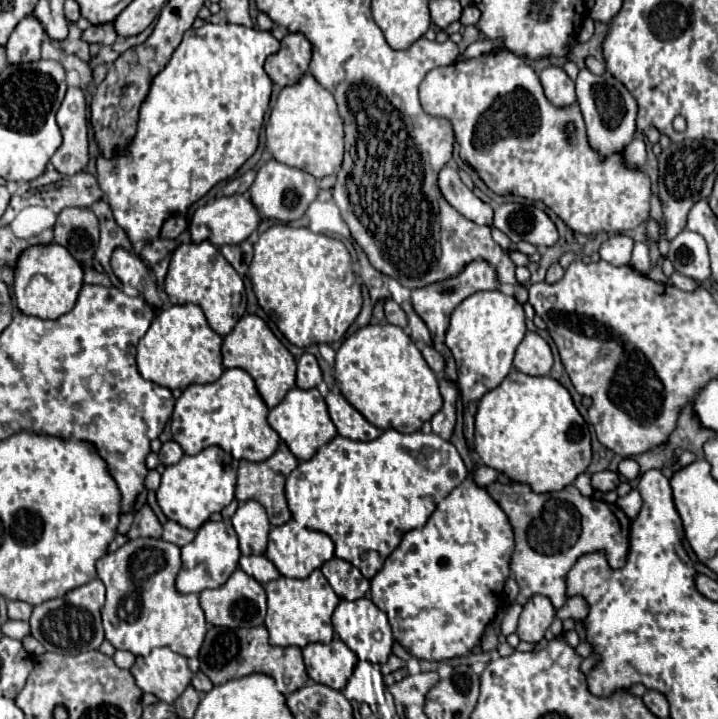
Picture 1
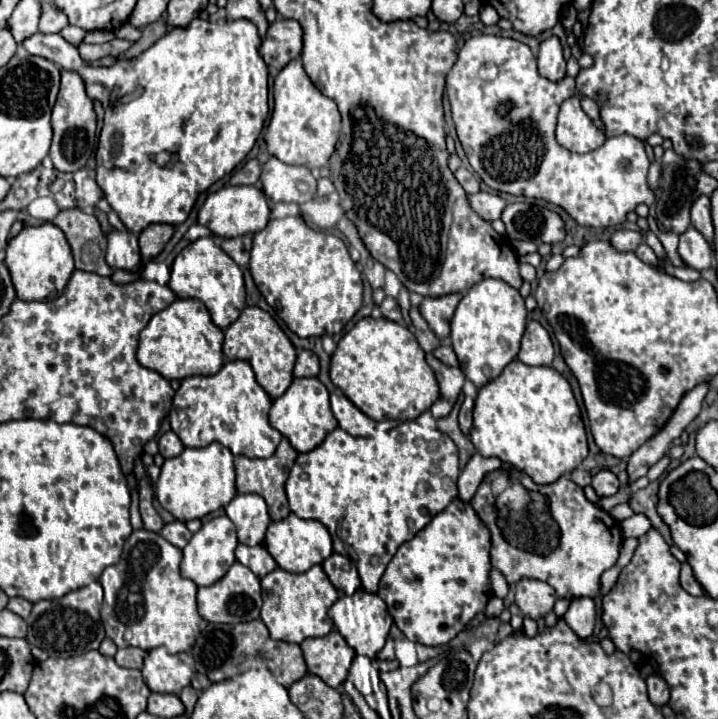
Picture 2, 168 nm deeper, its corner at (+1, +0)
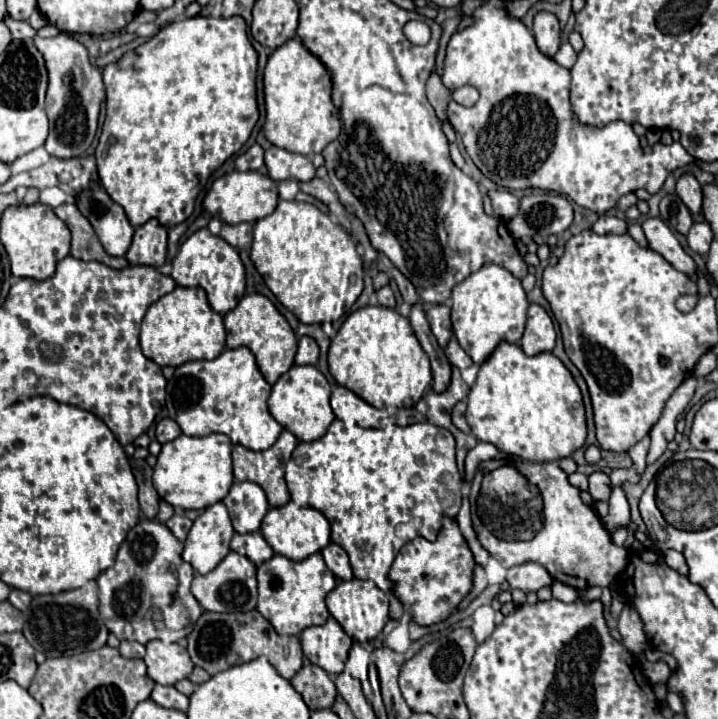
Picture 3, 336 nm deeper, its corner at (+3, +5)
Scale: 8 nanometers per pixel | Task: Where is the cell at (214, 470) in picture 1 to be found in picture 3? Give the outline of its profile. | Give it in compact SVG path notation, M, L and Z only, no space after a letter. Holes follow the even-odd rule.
M209 434L203 438L179 436L163 444L157 456L153 486L157 494L175 508L201 510L223 500L233 484L231 470L231 440L225 434Z

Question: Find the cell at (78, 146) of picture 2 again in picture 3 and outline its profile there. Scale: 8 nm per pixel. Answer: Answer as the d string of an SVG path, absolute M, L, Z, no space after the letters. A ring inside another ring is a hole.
M67 36L55 38L35 38L35 46L45 58L49 70L49 88L47 88L47 116L49 116L49 138L45 150L55 158L75 158L81 156L93 142L97 132L99 108L105 98L101 70L89 62L87 48Z

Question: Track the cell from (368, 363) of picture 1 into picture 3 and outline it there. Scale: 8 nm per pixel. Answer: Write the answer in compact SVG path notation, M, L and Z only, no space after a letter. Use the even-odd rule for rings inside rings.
M365 306L349 314L331 340L329 372L337 384L375 408L411 408L423 398L425 388L433 380L429 358L423 354L409 320L383 306Z

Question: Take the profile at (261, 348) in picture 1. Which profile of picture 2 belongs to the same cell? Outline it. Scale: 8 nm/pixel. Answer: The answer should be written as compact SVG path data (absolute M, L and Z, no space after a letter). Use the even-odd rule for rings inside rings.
M245 307L239 319L225 329L223 353L231 361L233 359L249 361L255 371L257 383L269 393L271 399L281 397L293 381L293 365L295 365L297 351L289 341L289 337L283 333L283 329L279 327L279 323L259 307Z

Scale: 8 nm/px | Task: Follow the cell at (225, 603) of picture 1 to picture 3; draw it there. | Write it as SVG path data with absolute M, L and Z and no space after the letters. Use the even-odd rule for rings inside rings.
M229 552L227 558L209 574L195 576L191 584L191 592L207 612L251 612L257 606L257 580L255 580L255 564L235 552Z

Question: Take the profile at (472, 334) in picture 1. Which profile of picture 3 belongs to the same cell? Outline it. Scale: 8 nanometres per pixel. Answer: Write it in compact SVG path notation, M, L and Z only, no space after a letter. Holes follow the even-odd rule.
M487 264L473 272L461 284L455 286L451 296L451 322L459 346L469 354L475 364L483 364L501 342L517 344L523 336L523 318L527 316L529 300L521 286L509 270L497 264Z

